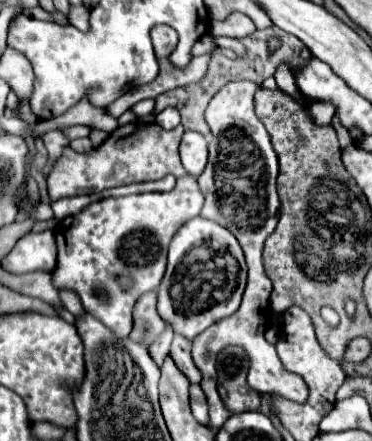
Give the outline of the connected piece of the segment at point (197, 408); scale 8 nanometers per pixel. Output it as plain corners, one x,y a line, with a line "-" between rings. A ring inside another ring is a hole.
199,384
189,386
189,402
191,402
191,412
197,422
207,424
207,400

